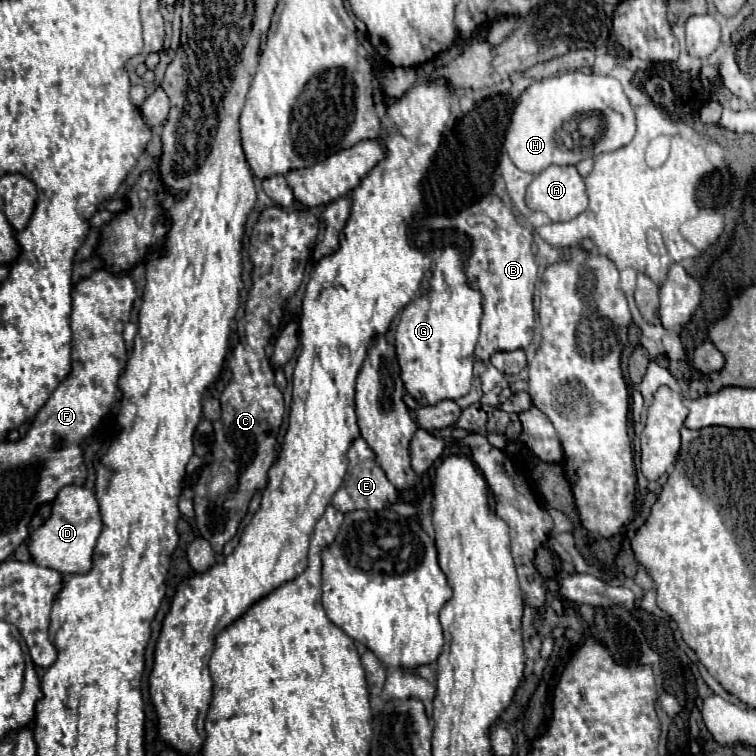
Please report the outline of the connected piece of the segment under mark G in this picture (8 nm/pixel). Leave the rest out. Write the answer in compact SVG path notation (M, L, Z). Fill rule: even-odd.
M445 247L435 263L427 291L411 301L401 311L401 321L395 333L395 347L401 365L401 379L405 389L417 399L419 405L435 405L443 399L459 399L469 393L473 381L475 345L479 337L479 323L483 317L483 295L475 289L465 273L465 259L459 247Z

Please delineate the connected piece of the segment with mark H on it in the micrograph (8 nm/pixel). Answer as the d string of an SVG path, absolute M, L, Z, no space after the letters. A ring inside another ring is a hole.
M573 71L573 73L563 73L563 75L557 75L557 77L551 77L551 79L539 81L539 83L535 83L535 85L531 85L531 87L521 95L519 103L515 105L515 111L513 111L511 125L509 125L509 129L507 129L507 135L505 135L505 143L503 143L503 147L505 147L507 155L509 155L509 159L511 159L511 161L521 169L521 171L527 171L527 173L537 175L537 173L541 173L541 171L543 171L545 167L549 167L549 165L575 165L575 163L579 163L579 161L583 161L583 159L587 159L587 157L593 157L593 155L599 155L599 153L605 153L605 151L621 149L623 145L627 145L627 143L633 139L633 135L635 135L635 109L633 109L633 105L631 105L629 97L625 95L625 91L623 91L621 83L619 83L617 79L613 79L613 77L593 75L593 73L591 73L591 75L585 75L585 73L581 73L581 71ZM585 115L597 115L597 117L601 119L599 135L595 135L595 137L581 137L581 141L573 141L571 123L573 123L573 119L577 119L577 123L579 123L579 117L585 117Z

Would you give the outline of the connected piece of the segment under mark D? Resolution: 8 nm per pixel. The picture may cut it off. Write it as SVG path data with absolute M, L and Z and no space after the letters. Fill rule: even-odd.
M67 485L59 491L55 501L51 503L51 517L29 535L27 549L37 565L55 569L63 575L87 573L91 569L91 555L99 533L101 533L101 515L95 493L87 487Z

